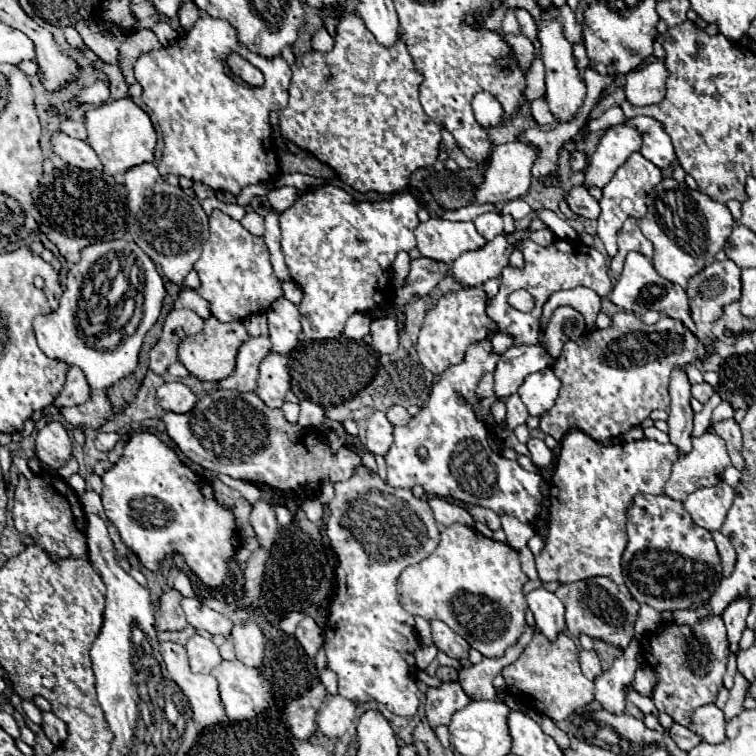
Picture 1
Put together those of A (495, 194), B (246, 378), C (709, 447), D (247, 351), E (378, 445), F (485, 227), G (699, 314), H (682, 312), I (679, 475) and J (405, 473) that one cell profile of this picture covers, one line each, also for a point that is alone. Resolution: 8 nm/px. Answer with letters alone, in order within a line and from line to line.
A
B D
C I
E
F
G
H
J

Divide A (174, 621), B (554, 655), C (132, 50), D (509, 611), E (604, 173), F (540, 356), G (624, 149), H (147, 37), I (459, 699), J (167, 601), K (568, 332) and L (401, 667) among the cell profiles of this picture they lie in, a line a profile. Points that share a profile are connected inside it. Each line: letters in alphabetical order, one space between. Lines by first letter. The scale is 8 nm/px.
A J
B
C H
D
E G
F
I
K
L

